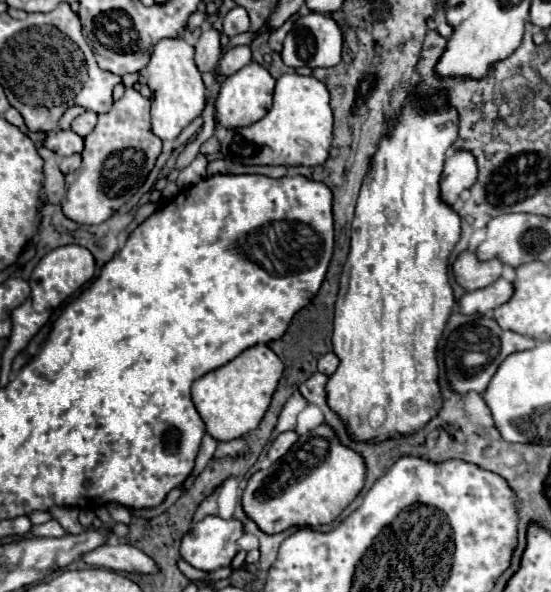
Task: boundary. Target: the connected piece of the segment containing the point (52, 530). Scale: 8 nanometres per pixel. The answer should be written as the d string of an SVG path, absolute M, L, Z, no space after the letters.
M49 520L45 524L33 524L31 534L33 536L47 536L47 538L61 538L65 534L65 530L61 528L61 524L57 520Z

